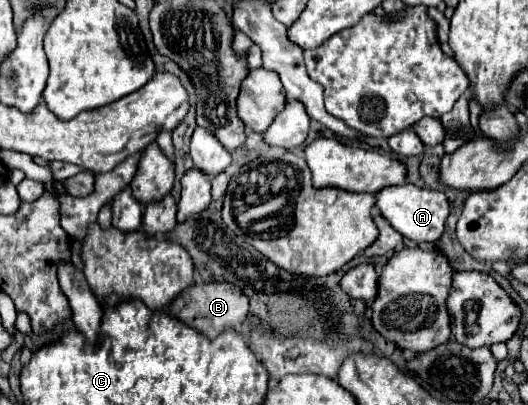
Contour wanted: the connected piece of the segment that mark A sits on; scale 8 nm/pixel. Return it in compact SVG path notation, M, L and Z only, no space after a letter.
M400 184L400 186L388 186L384 190L378 190L374 196L380 214L404 238L410 238L412 242L436 242L442 236L446 216L448 216L448 202L442 192L424 190L414 184Z

